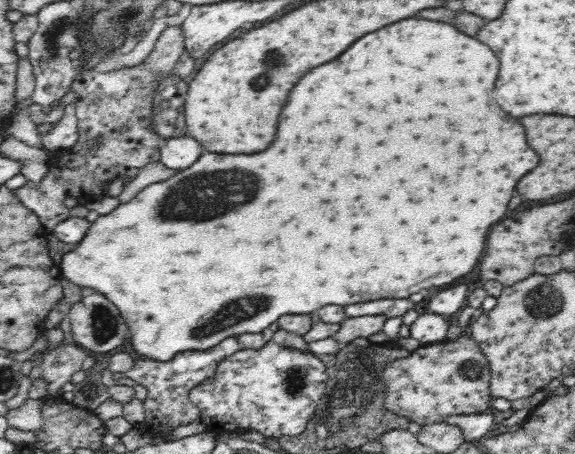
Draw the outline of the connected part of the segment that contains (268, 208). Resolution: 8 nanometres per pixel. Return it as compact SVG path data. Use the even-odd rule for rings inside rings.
M405 19L395 25L387 25L375 33L361 37L353 43L341 57L321 67L311 69L291 91L289 101L279 117L277 137L269 149L255 155L217 155L205 153L197 159L195 165L180 170L168 180L148 185L131 201L119 204L112 213L101 215L92 223L85 237L77 247L66 253L59 263L62 277L69 279L81 288L91 288L103 293L112 301L126 319L129 339L135 353L141 358L153 361L172 361L177 353L189 350L204 350L221 343L225 338L239 337L241 333L259 333L275 323L281 315L305 315L321 309L323 305L351 305L359 301L375 299L403 299L421 289L449 285L455 279L467 275L479 263L485 239L489 229L505 217L507 205L513 197L515 185L519 179L539 165L537 153L525 143L525 131L519 123L509 121L499 107L481 107L487 101L487 93L495 87L499 73L499 59L475 37L469 37L457 31L449 23L425 21L425 19ZM227 169L241 169L257 175L259 189L255 201L249 201L239 211L229 211L217 219L209 221L185 221L185 219L167 219L157 215L163 201L173 187L183 183L187 177L199 173L215 173Z

